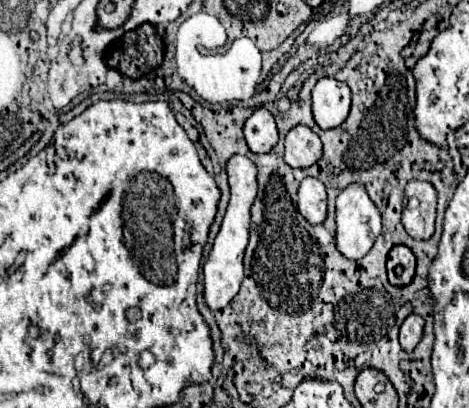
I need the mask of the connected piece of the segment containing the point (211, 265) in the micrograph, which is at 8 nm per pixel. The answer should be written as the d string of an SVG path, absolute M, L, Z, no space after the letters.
M232 156L226 164L228 184L230 184L230 202L220 226L218 236L214 238L214 246L204 262L204 300L212 312L222 310L230 304L230 300L238 294L240 282L244 278L244 248L248 244L248 226L250 226L250 206L256 198L258 184L256 184L256 166L246 156Z

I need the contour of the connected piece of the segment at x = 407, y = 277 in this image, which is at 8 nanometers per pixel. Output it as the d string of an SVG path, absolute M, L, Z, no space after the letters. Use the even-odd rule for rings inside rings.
M406 250L404 256L402 254L400 256L396 254L396 258L390 256L388 258L388 278L390 278L390 284L394 284L394 286L406 286L406 284L410 284L412 276L414 276L414 266L416 266L416 258L414 258L412 250ZM396 264L402 264L402 268L404 268L404 272L402 272L400 278L396 278L394 272L392 272L392 268Z

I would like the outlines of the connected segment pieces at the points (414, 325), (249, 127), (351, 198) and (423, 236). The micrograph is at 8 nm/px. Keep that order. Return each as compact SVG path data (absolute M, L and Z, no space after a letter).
M410 314L400 326L400 346L406 352L412 352L422 340L422 330L424 330L424 320L418 314Z
M256 108L244 124L244 140L254 154L266 154L278 142L274 116L266 108Z
M362 184L346 186L336 198L336 248L348 260L364 258L380 234L380 212L368 198Z
M412 180L404 190L402 224L414 240L428 240L434 234L437 192L432 184Z

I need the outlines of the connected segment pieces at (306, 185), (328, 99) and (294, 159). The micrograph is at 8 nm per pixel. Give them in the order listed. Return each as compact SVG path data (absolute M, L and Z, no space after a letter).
M304 178L298 188L298 210L310 224L322 224L326 218L326 190L318 178Z
M322 78L312 90L312 114L322 130L338 128L350 112L350 90L344 82Z
M294 126L286 134L284 160L292 168L308 168L322 156L322 142L308 126Z

